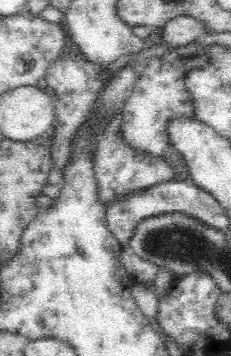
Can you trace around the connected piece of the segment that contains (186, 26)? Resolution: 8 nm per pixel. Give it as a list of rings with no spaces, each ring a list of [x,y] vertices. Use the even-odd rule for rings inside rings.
[[[187,16],[173,18],[162,27],[159,33],[162,44],[170,51],[190,44],[202,34],[200,23]]]

